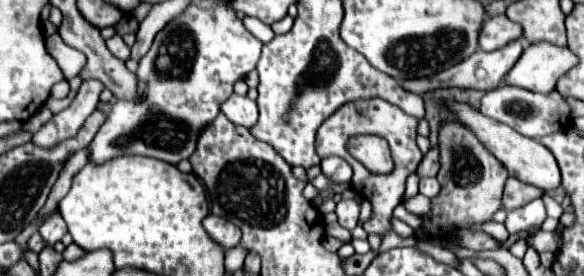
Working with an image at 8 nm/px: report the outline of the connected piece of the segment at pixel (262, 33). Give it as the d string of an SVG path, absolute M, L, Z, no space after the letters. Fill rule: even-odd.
M246 17L244 19L244 25L252 31L252 35L256 35L262 43L268 43L272 37L274 37L274 31L266 25L266 23L262 23L260 19L256 19L256 17Z

